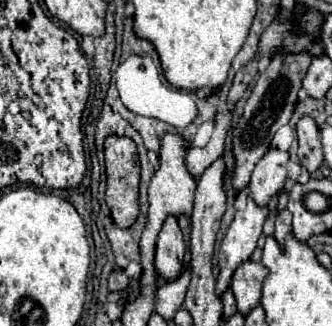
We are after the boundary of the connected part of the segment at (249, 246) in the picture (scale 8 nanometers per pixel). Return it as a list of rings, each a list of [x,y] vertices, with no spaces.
[[[247,198],[247,206],[235,212],[235,220],[229,226],[219,252],[219,268],[221,274],[217,278],[217,296],[221,296],[231,282],[237,266],[253,254],[257,248],[257,240],[263,232],[263,224],[269,216],[267,206],[257,206],[251,198]]]

